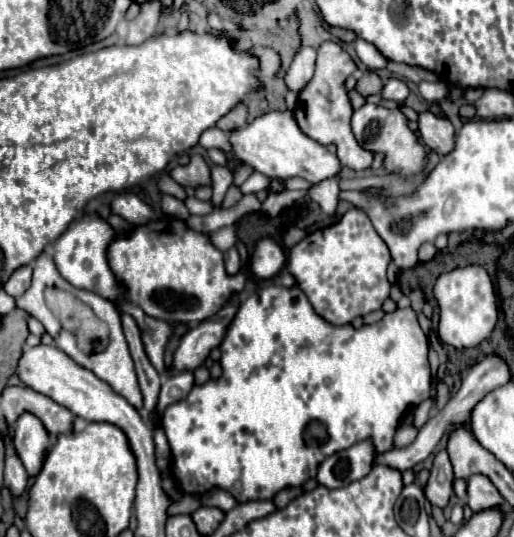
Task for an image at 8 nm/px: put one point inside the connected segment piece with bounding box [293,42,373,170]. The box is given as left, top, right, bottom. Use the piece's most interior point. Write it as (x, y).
(323, 111)

